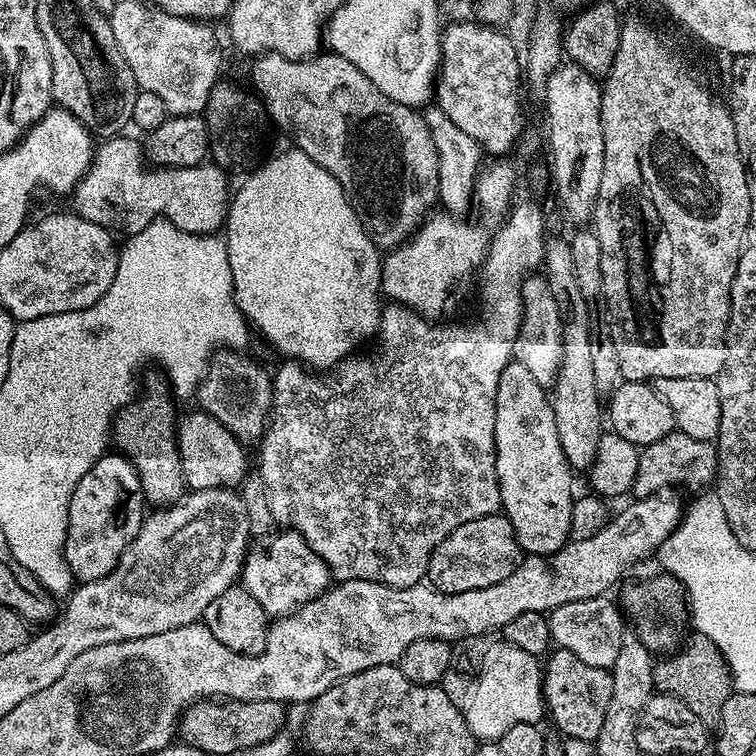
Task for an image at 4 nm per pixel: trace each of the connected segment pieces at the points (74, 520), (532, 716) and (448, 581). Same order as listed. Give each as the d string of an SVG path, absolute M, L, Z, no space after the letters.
M105 454L101 456L98 462L94 462L94 466L90 466L90 470L86 470L86 474L82 474L82 482L78 482L78 486L74 486L74 494L70 498L64 557L70 566L73 577L80 582L106 578L106 574L110 574L110 570L114 570L114 566L126 550L126 546L130 546L130 542L138 534L145 515L146 501L142 482L138 478L138 470L122 455Z
M493 642L479 674L470 682L470 690L466 690L466 698L459 705L466 726L470 726L472 735L480 742L502 738L510 726L539 725L540 719L546 716L541 661L513 644Z
M503 514L483 516L458 526L458 530L439 544L428 559L427 579L439 592L462 594L466 590L482 590L494 586L494 582L502 582L502 578L510 578L521 559L522 549L508 517Z

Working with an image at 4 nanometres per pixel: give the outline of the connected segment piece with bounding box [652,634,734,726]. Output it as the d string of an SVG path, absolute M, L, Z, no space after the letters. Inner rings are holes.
M699 634L693 637L688 648L686 644L653 663L652 687L657 693L686 702L686 706L690 706L690 710L694 710L694 714L698 714L704 724L712 726L720 719L722 702L726 702L726 698L734 691L732 675L728 673L728 663L710 642L710 638Z

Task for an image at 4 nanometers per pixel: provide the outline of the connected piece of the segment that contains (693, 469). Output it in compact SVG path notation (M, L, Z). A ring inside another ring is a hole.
M677 430L642 449L631 495L637 500L645 500L648 496L659 496L669 490L676 490L679 484L685 484L686 487L693 488L694 493L700 494L707 489L704 487L708 483L709 487L717 479L719 471L720 463L713 441L690 438L690 434Z

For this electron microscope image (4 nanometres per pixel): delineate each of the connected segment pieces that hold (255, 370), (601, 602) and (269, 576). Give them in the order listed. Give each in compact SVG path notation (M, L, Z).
M224 350L209 363L198 389L199 407L210 413L241 442L259 441L272 411L272 376L264 373L250 357L236 350Z
M607 595L582 598L576 602L566 602L566 606L558 606L547 613L553 645L570 650L570 654L582 658L582 662L589 666L611 670L614 662L618 662L618 650L622 650L626 620L621 609L608 599Z
M291 530L278 532L263 541L264 548L253 547L249 551L244 557L242 569L242 587L254 594L254 598L258 598L258 602L272 618L295 612L300 605L310 602L330 586L326 562L322 562L322 558L318 558L318 554L310 550L306 538Z

